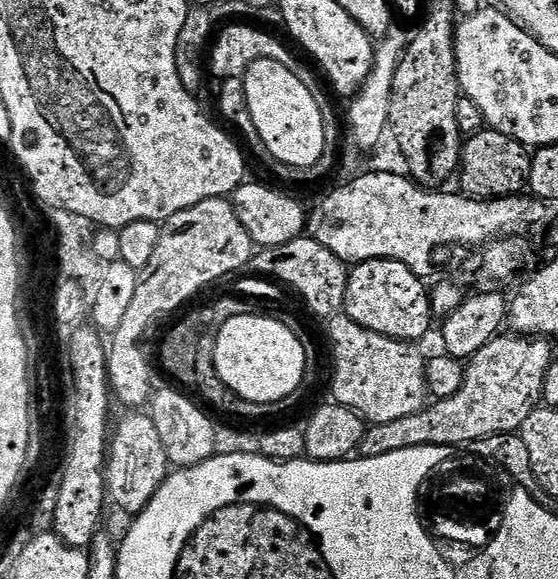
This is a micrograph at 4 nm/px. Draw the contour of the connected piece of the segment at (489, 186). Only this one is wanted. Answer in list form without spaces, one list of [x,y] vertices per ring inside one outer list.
[[[484,128],[477,134],[472,134],[463,144],[463,161],[459,163],[457,182],[460,182],[462,193],[472,198],[508,198],[510,194],[518,194],[531,180],[531,154],[528,147],[517,140],[505,136],[501,132]]]

